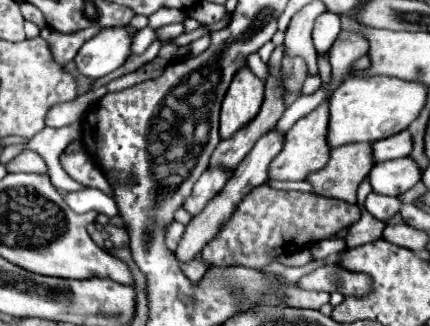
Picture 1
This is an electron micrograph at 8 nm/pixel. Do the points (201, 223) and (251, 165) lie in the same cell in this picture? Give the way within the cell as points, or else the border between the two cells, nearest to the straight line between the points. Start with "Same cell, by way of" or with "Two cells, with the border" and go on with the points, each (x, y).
Same cell, by way of (226, 196)

